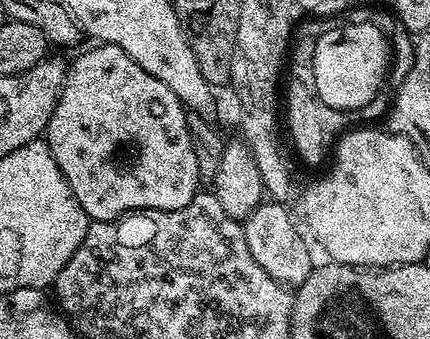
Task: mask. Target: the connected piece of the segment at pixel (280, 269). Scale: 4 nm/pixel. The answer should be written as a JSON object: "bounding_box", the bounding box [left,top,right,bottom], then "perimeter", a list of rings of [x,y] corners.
{"bounding_box":[243,201,315,289],"perimeter":[[[263,201],[243,220],[243,226],[247,249],[251,249],[251,257],[255,257],[255,262],[266,271],[267,277],[296,289],[313,272],[315,260],[305,244],[306,236],[303,231],[301,236],[287,208],[284,202]]]}

